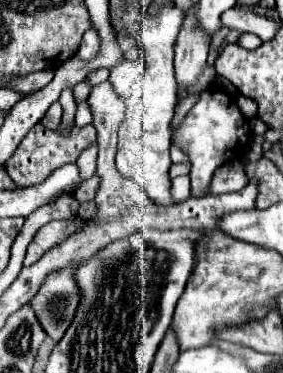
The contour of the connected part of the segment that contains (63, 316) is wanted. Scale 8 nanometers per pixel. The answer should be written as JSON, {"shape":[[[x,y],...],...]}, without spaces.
{"shape":[[[71,264],[69,270],[49,274],[47,282],[31,300],[41,326],[53,342],[59,342],[59,338],[65,334],[67,326],[71,324],[71,314],[79,302],[79,292],[75,290],[75,280],[71,278],[73,268],[75,264]]]}

